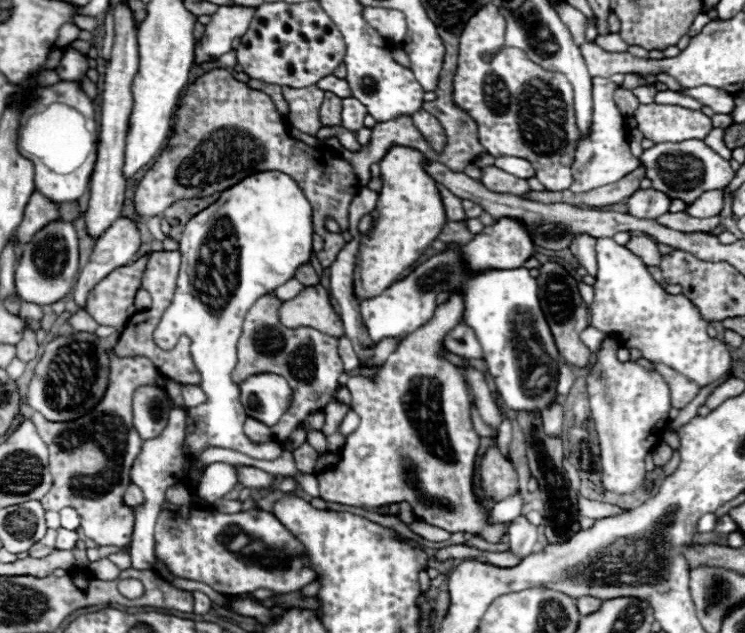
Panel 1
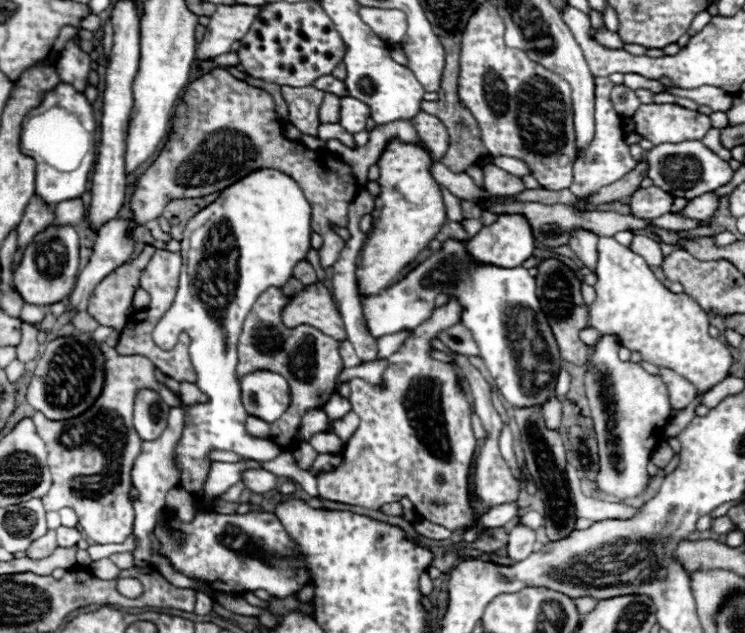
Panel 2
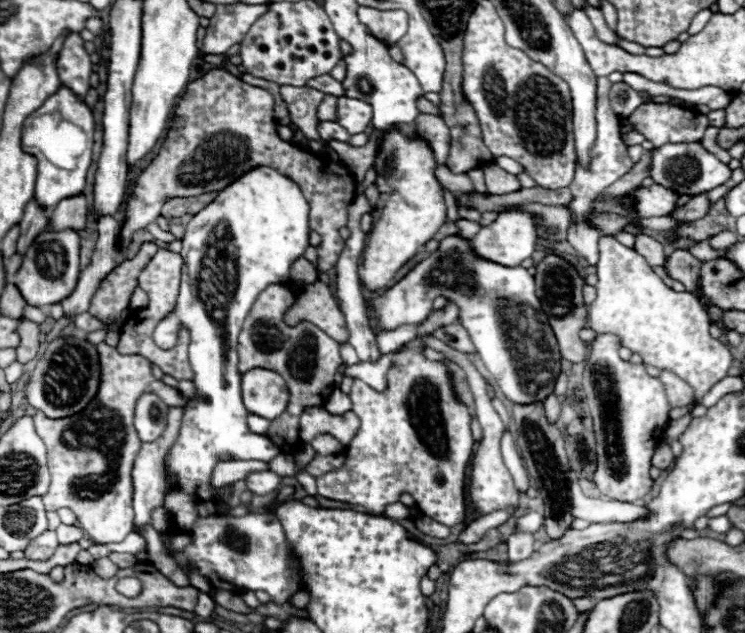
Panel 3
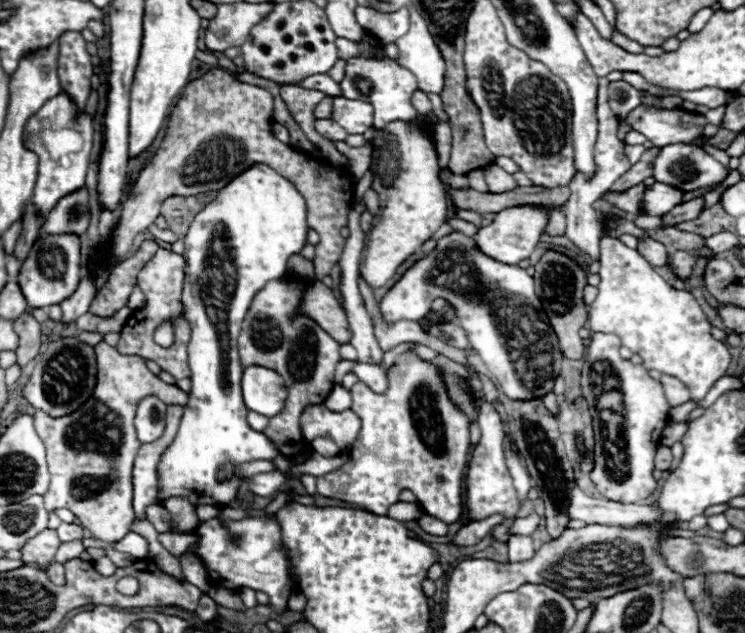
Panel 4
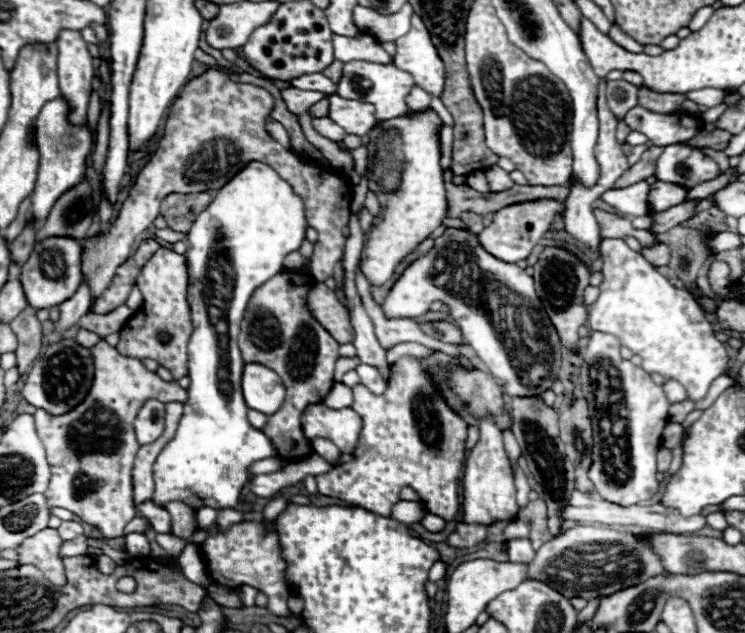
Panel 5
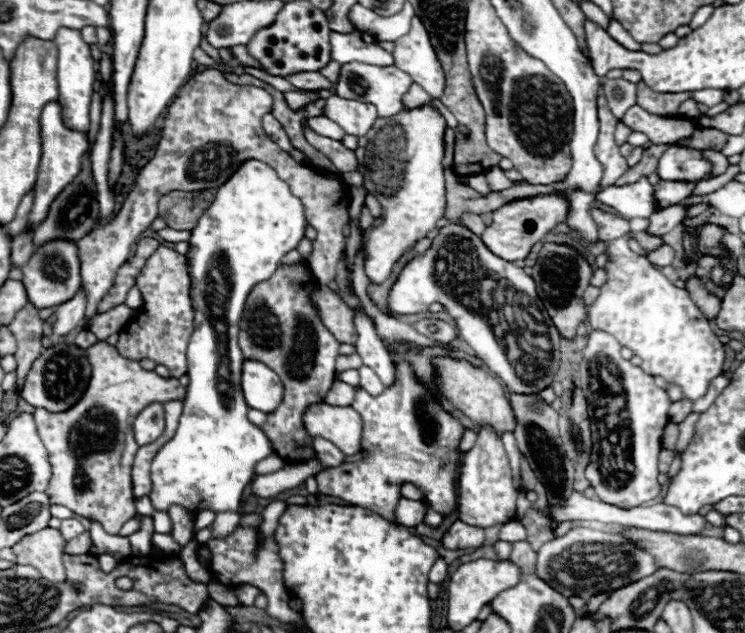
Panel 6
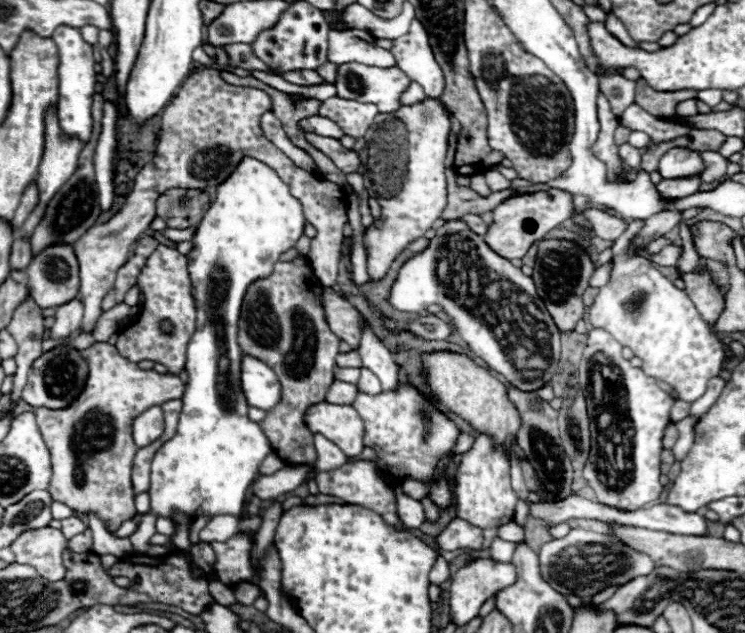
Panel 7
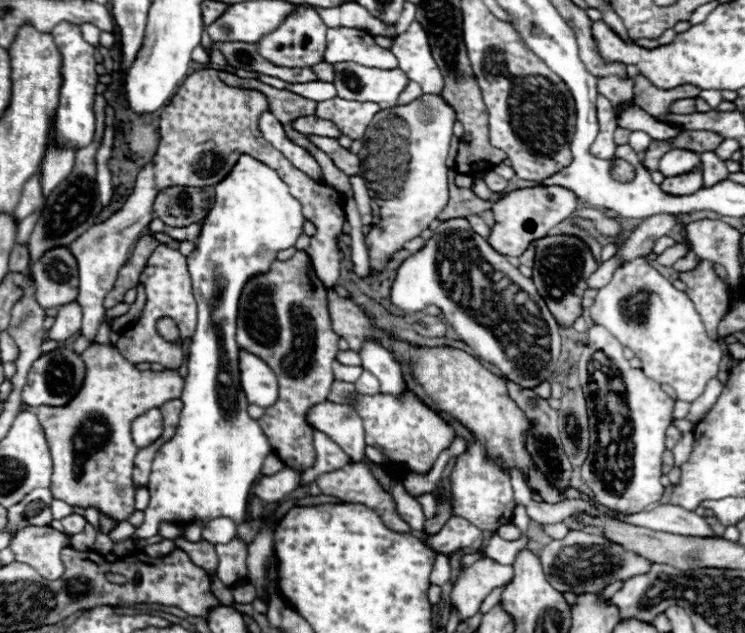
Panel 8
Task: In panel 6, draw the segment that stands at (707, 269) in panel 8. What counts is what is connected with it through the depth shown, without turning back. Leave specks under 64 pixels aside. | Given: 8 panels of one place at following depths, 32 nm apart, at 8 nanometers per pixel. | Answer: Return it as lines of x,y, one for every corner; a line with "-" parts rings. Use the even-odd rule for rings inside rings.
690,278
688,284
686,284
686,290
690,292
692,300
698,304
698,308
704,312
706,318
716,318
716,314
720,310
720,304
722,304
720,298
708,294
698,278

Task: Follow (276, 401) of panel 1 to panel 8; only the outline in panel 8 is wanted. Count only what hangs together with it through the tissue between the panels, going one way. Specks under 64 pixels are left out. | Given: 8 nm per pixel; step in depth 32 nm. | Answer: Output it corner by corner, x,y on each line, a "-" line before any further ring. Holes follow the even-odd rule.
240,350
240,382
250,404
270,408
278,400
278,380
270,366
254,354

